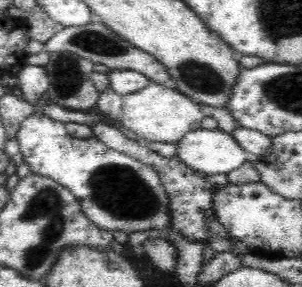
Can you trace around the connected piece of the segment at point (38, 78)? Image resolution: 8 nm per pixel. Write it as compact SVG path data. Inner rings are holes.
M21 63L21 69L18 74L18 90L17 93L26 103L34 105L34 108L40 109L36 106L39 99L45 97L45 92L49 88L48 77L46 76L46 69L43 66L35 66Z

